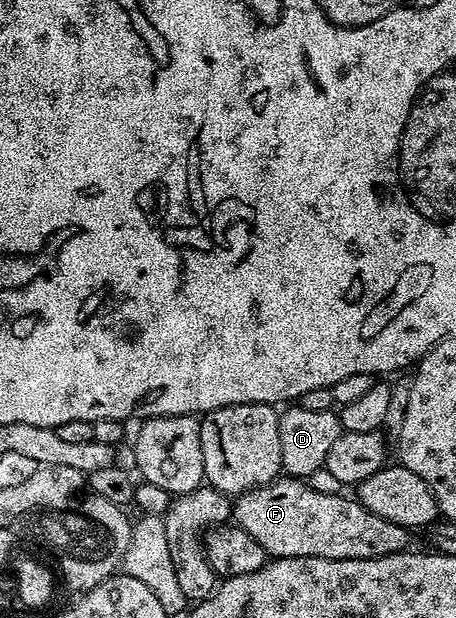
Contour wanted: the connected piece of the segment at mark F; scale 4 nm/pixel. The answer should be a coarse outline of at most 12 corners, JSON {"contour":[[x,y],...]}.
{"contour":[[279,476],[232,501],[267,558],[372,559],[411,530]]}

